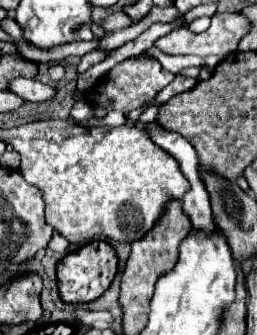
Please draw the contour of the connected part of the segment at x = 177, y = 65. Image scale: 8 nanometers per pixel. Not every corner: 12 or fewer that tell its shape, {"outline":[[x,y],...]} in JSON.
{"outline":[[155,46],[145,55],[175,75],[202,64],[198,56],[170,56]]}

